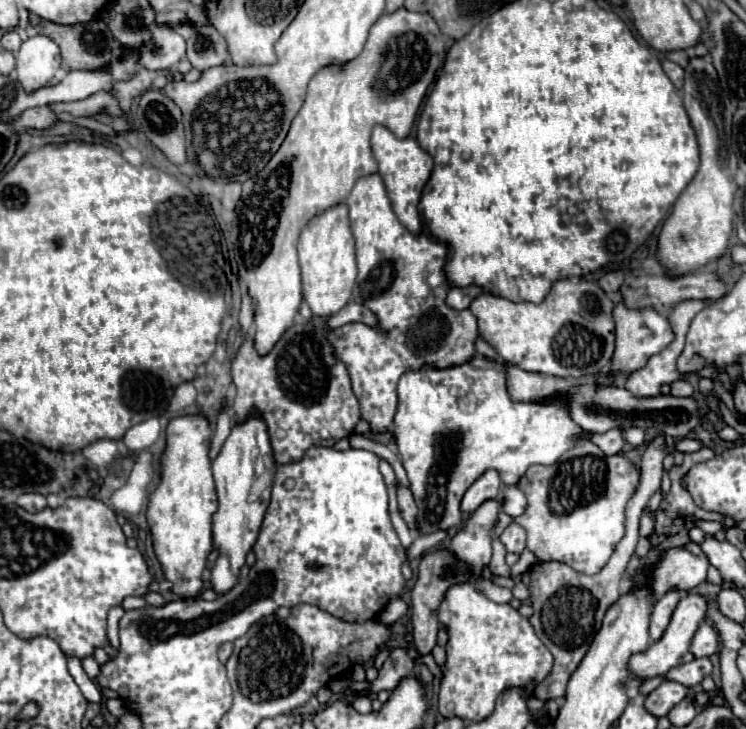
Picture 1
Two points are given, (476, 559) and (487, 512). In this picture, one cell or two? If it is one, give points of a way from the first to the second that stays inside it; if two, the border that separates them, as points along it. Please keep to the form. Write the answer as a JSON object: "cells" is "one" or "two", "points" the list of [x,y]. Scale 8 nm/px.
{"cells":"one","points":[[484,533]]}

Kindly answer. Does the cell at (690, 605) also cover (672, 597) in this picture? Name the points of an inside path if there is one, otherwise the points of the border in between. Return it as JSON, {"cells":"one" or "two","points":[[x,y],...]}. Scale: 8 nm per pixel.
{"cells":"two","points":[[651,641],[659,641],[662,638],[682,596]]}

